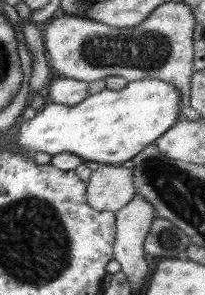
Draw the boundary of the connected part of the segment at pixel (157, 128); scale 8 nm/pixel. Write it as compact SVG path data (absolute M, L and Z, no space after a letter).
M153 77L128 82L121 90L106 88L99 93L88 94L83 102L71 106L47 101L32 119L16 124L17 146L21 152L32 155L36 152L51 155L71 153L100 165L122 165L137 156L145 146L154 144L159 136L163 136L177 122L180 115L179 101L181 92L173 84Z

